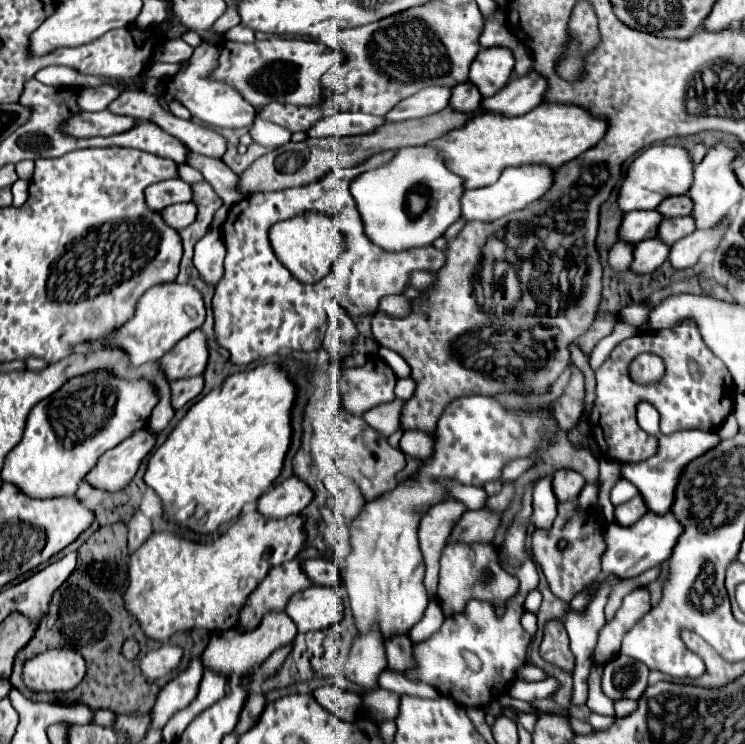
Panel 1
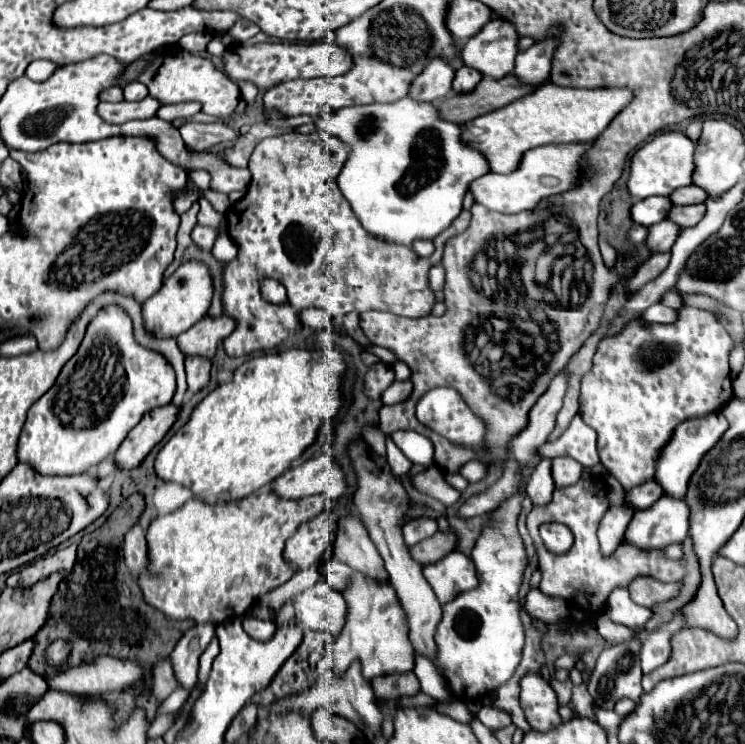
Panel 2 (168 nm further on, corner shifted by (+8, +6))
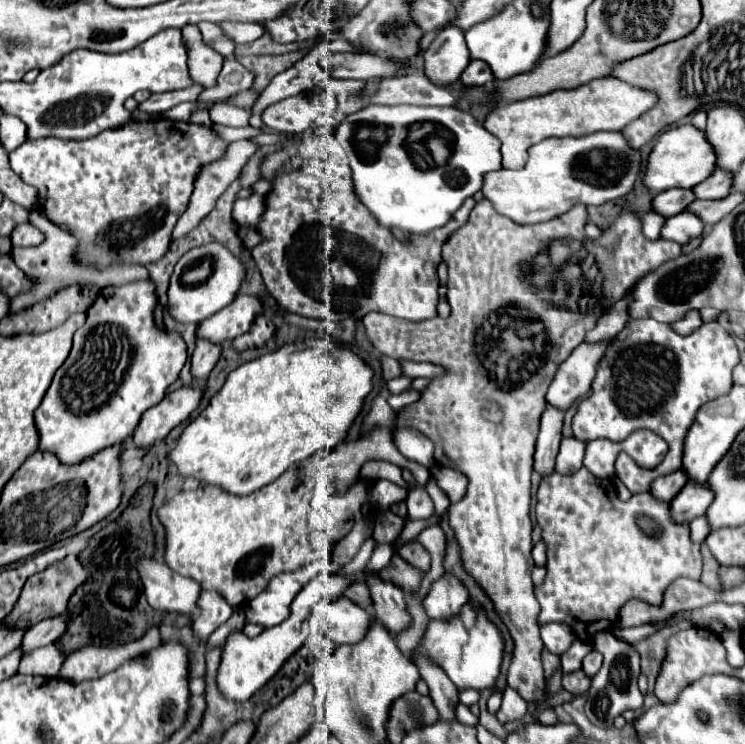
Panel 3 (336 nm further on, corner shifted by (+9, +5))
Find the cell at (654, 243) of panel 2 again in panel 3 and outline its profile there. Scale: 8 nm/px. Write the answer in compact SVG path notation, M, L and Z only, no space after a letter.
M682 211L682 213L666 219L666 223L662 227L662 237L684 245L690 239L700 237L704 233L704 229L706 229L706 225L704 225L704 221L696 213Z

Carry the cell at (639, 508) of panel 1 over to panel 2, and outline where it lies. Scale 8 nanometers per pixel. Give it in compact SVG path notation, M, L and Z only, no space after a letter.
M655 480L645 482L645 484L639 484L639 486L631 488L631 490L627 490L627 502L633 508L647 508L655 500L659 500L661 496L663 496L663 490L661 490L659 484L655 484Z

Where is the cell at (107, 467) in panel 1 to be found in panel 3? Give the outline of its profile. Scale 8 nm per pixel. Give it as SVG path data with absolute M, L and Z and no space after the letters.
M190 383L174 393L168 393L158 405L150 407L134 433L134 443L138 447L150 447L162 441L176 425L184 423L190 413L200 405L204 395L204 385Z

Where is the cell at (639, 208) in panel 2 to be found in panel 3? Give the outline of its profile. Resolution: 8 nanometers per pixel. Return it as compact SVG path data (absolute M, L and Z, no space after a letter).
M668 189L668 191L662 191L654 197L654 203L652 203L652 209L658 211L660 215L664 217L672 217L676 213L682 213L692 201L696 199L694 191L686 191L686 189Z

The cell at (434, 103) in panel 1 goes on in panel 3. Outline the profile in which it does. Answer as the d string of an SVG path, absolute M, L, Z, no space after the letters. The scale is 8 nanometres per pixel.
M444 27L424 53L424 61L428 79L438 79L438 83L454 83L454 79L460 79L470 63L464 31L458 27Z

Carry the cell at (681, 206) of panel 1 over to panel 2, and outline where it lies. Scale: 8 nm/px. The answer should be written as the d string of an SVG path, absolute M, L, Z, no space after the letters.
M683 186L683 188L677 188L669 200L671 204L699 204L699 202L705 202L707 194L703 194L703 190L699 190L699 186Z

